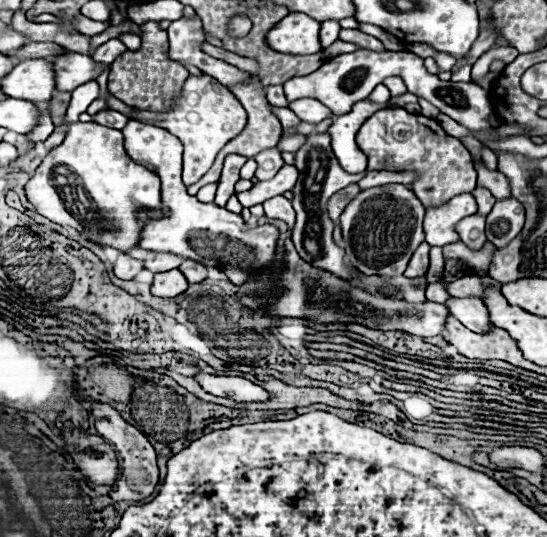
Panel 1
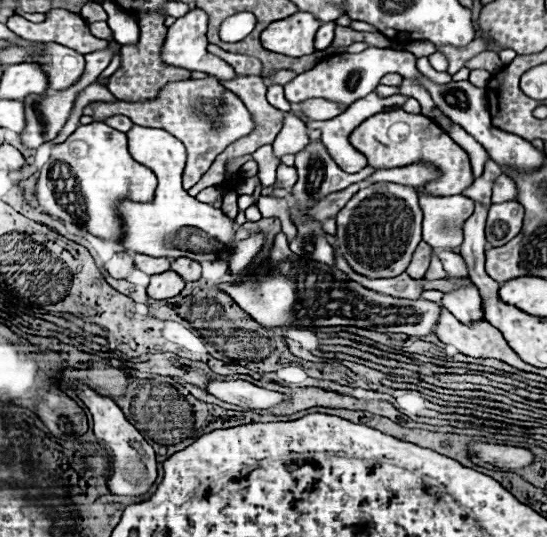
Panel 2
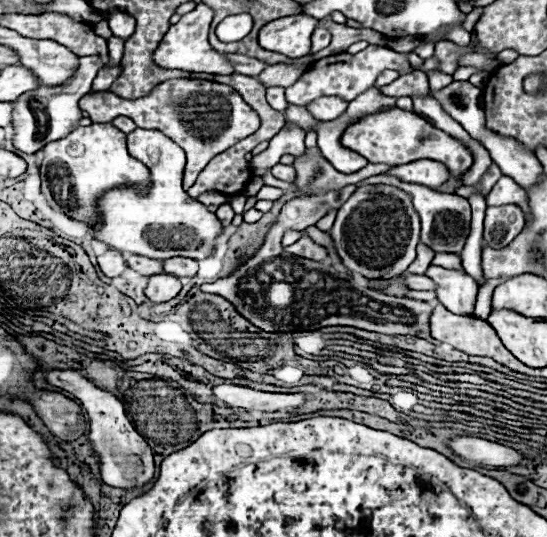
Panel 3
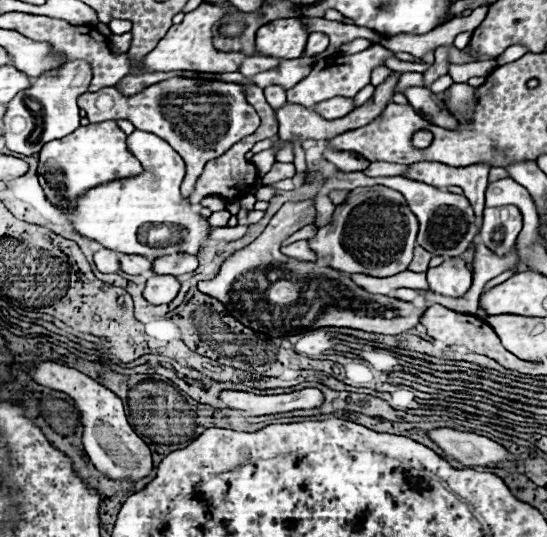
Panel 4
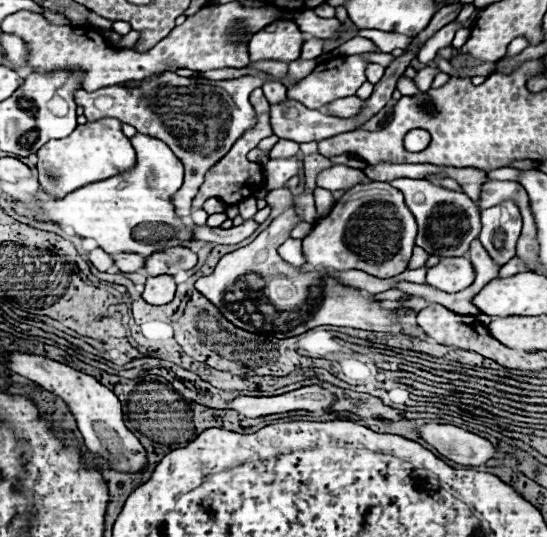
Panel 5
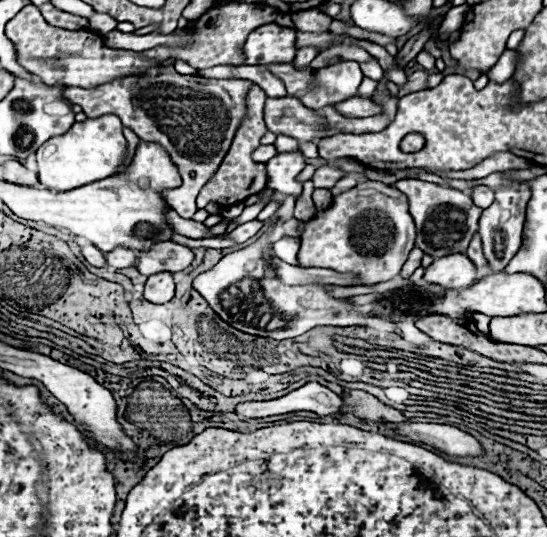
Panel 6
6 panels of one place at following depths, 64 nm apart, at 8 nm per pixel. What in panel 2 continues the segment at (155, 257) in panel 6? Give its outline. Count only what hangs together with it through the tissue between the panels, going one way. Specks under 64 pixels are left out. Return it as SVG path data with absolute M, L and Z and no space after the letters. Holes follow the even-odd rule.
M176 258L176 260L172 262L172 270L178 272L186 282L198 280L198 278L200 278L200 272L202 272L200 264L194 262L194 260L190 260L190 258Z

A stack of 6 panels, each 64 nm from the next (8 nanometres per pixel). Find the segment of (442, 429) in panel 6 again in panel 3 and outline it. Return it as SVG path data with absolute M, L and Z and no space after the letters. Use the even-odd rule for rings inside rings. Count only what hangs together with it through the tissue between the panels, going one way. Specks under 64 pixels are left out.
M454 438L450 440L450 448L468 462L488 464L496 468L518 466L522 462L522 452L502 446L498 442L490 442L484 438Z

